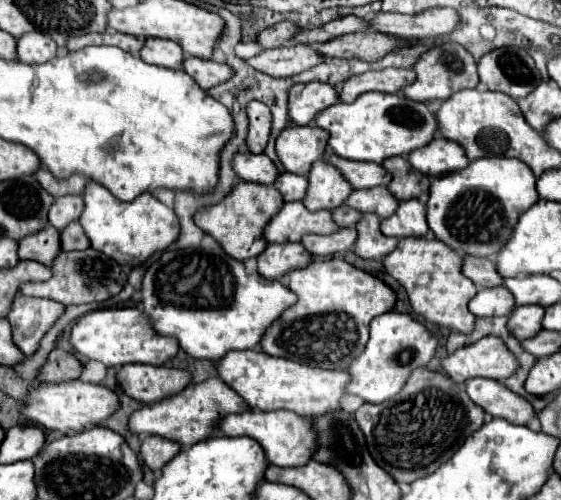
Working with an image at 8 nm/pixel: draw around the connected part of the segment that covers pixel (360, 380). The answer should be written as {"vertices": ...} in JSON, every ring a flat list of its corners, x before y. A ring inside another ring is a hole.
{"vertices":[[386,312,372,320,372,332,368,338,366,348,358,358,352,360,348,366,350,382,348,382,348,394,356,394,364,398,364,402,382,404,388,398,392,398,400,388,404,386,406,378,414,368,426,366,430,358,436,352,436,338,420,324,418,320,410,318,408,314,400,312]]}

